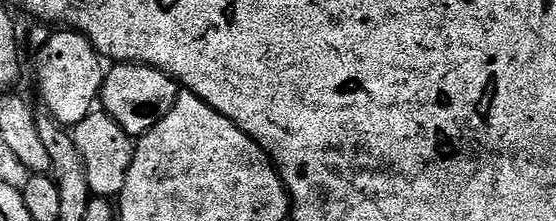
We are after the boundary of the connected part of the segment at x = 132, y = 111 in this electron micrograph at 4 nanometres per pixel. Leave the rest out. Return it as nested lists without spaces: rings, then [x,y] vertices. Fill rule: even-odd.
[[[117,63],[112,68],[106,72],[105,82],[101,85],[100,108],[114,123],[119,127],[123,127],[123,131],[127,131],[130,137],[140,139],[144,133],[151,131],[165,118],[167,111],[171,111],[171,107],[175,107],[175,99],[179,92],[179,86],[173,78],[158,69],[152,69],[150,65]]]

